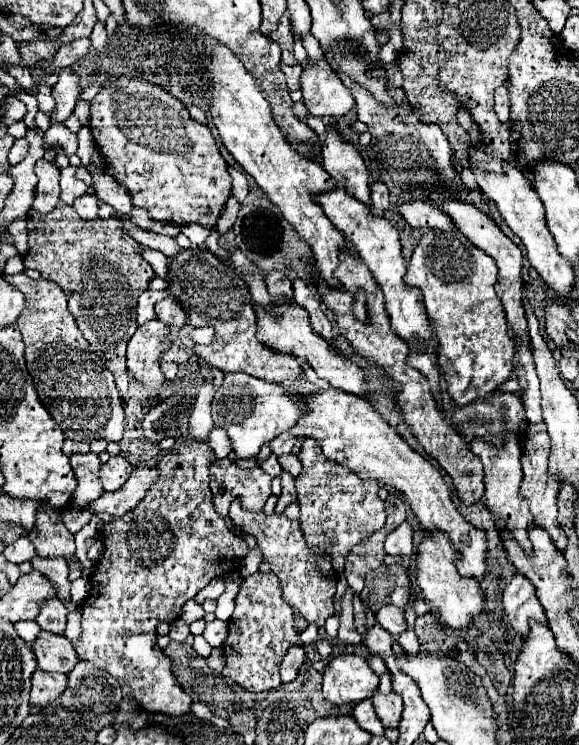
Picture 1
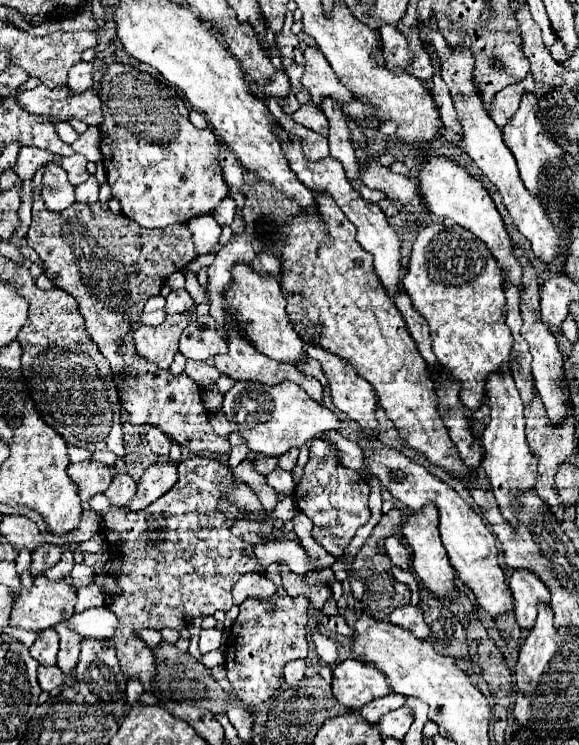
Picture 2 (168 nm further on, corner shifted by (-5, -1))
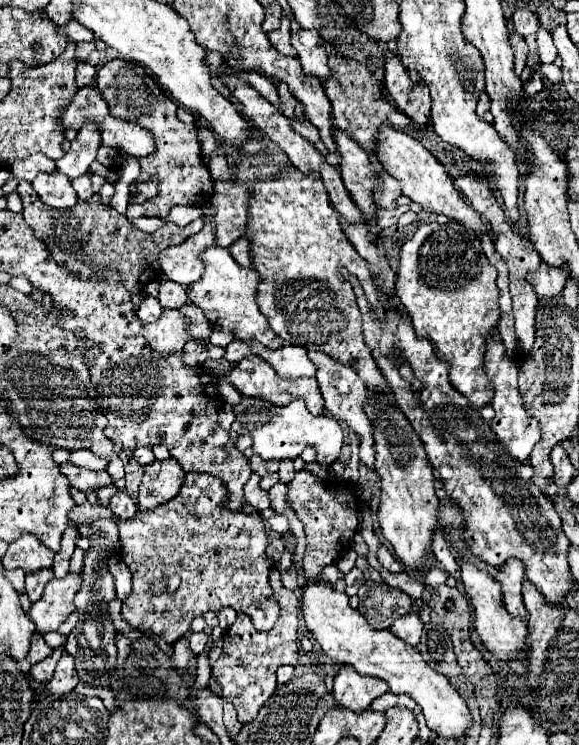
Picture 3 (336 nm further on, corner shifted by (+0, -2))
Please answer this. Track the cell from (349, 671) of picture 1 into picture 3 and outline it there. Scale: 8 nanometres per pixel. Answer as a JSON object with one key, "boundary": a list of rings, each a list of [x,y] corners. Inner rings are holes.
{"boundary":[[[343,665],[335,677],[333,697],[339,705],[361,713],[369,709],[371,701],[387,693],[387,685],[381,679],[359,675],[351,665]]]}

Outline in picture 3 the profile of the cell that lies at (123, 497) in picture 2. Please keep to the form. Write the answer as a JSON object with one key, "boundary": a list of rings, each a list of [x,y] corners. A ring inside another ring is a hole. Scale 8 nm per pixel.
{"boundary":[[[117,491],[111,499],[109,509],[113,511],[113,515],[117,515],[119,519],[127,521],[137,513],[137,505],[133,503],[133,499],[127,495],[127,491]]]}

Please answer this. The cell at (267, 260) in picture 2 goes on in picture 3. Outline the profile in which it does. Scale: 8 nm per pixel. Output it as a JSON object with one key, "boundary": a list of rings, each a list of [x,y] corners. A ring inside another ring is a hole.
{"boundary":[[[239,237],[235,243],[229,247],[231,257],[241,265],[241,267],[251,267],[251,257],[249,257],[249,241],[245,237]]]}

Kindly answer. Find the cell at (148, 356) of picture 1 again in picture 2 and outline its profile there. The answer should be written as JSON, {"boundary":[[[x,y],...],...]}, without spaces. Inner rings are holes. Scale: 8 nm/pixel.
{"boundary":[[[184,314],[166,316],[160,326],[140,326],[134,332],[136,354],[154,362],[158,368],[170,368],[172,358],[178,352],[178,338],[186,326],[188,318]]]}

